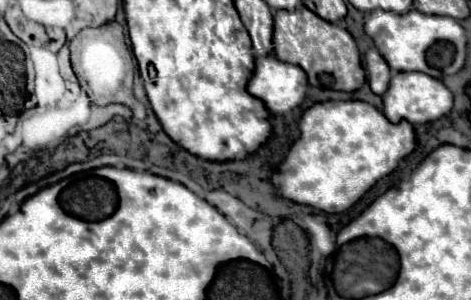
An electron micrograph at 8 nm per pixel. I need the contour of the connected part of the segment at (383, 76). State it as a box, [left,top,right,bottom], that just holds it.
[365,48,391,96]

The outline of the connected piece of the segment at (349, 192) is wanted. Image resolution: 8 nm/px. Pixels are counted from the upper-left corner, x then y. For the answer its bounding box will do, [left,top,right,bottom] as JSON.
[271,100,415,214]

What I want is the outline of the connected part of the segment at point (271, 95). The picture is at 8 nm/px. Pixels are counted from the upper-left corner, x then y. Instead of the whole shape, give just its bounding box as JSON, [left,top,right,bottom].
[247,54,307,114]

